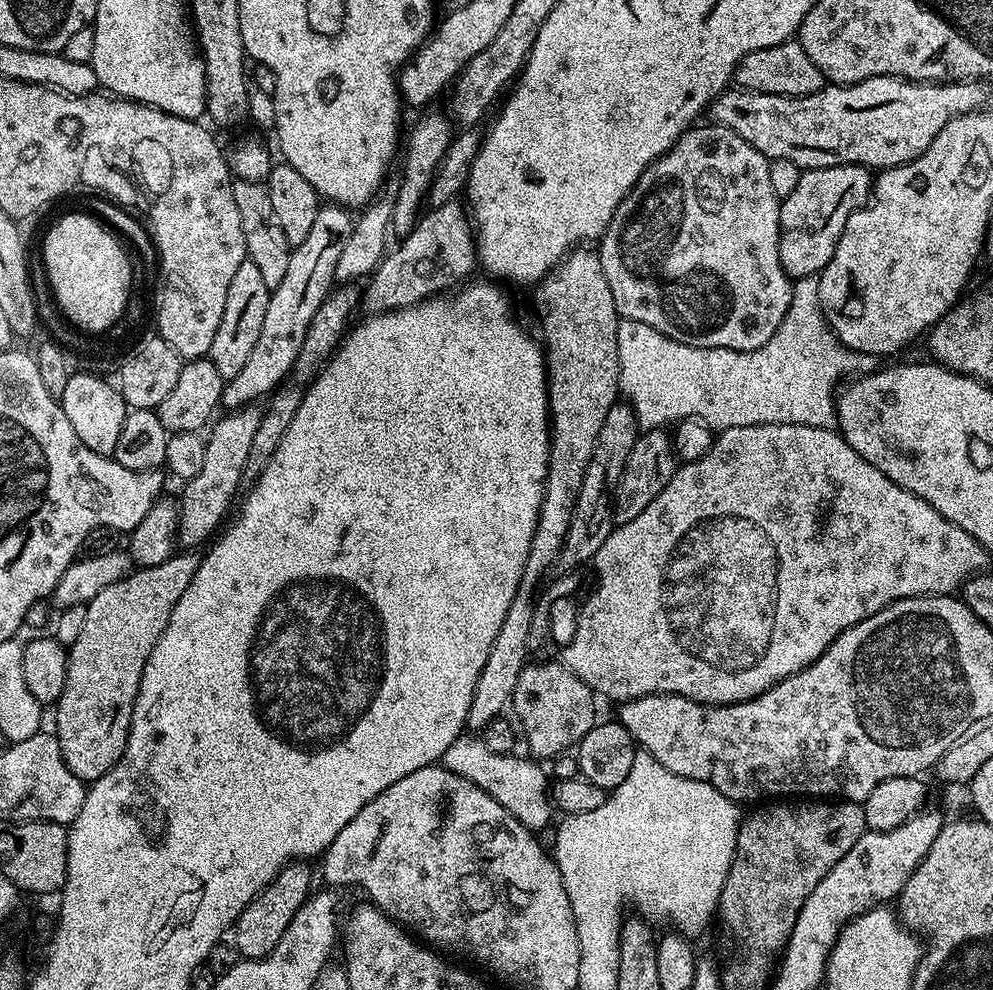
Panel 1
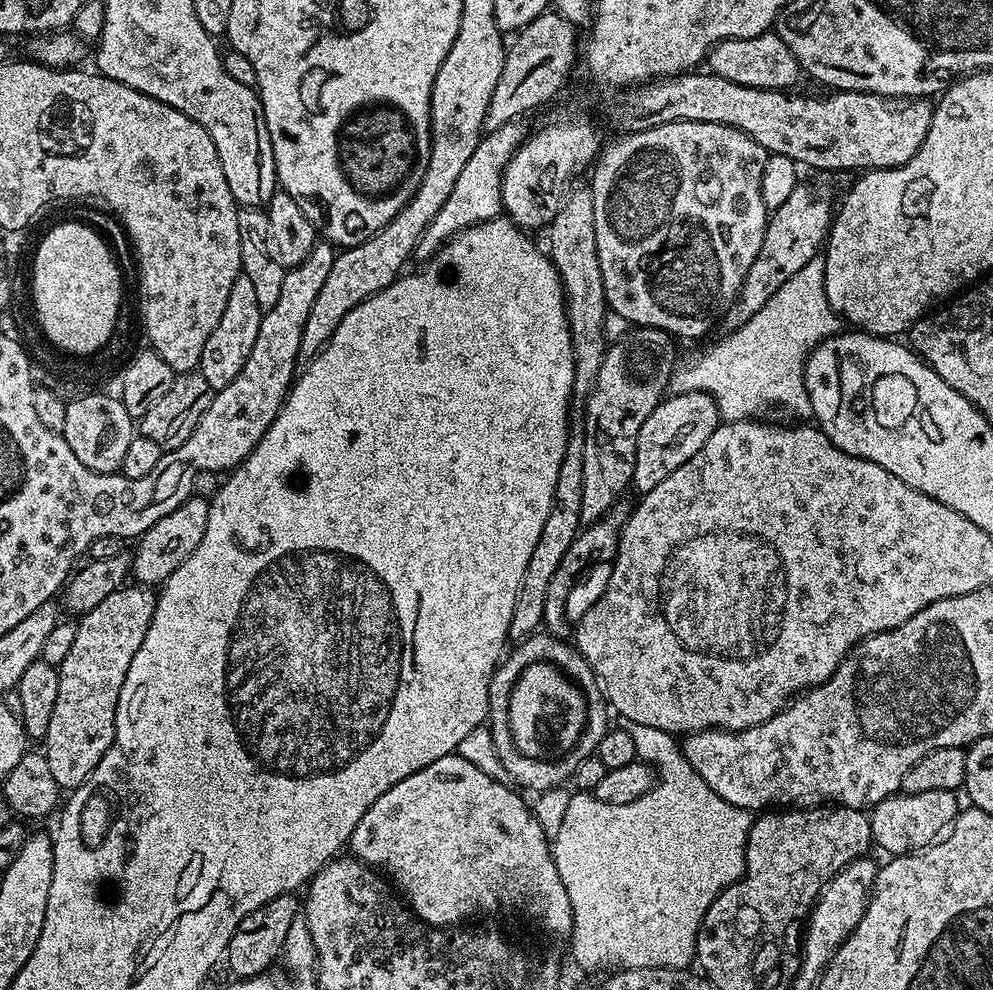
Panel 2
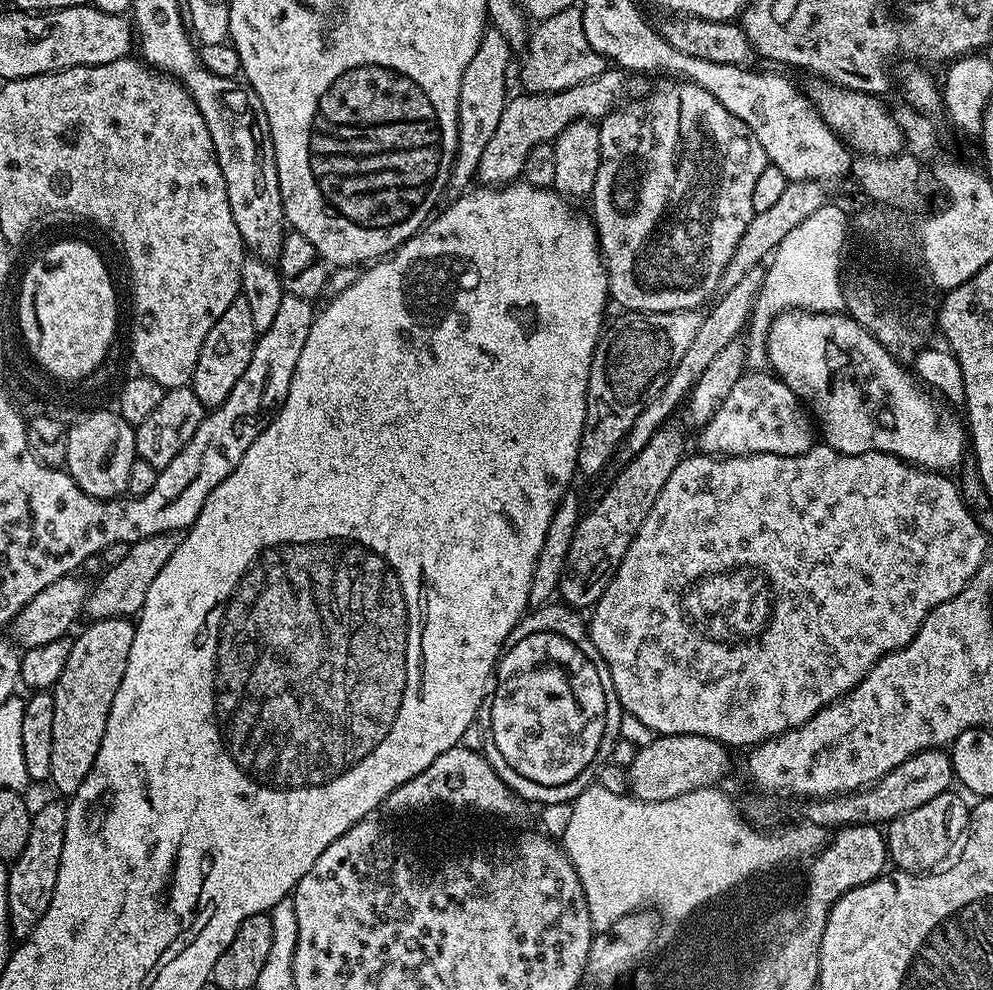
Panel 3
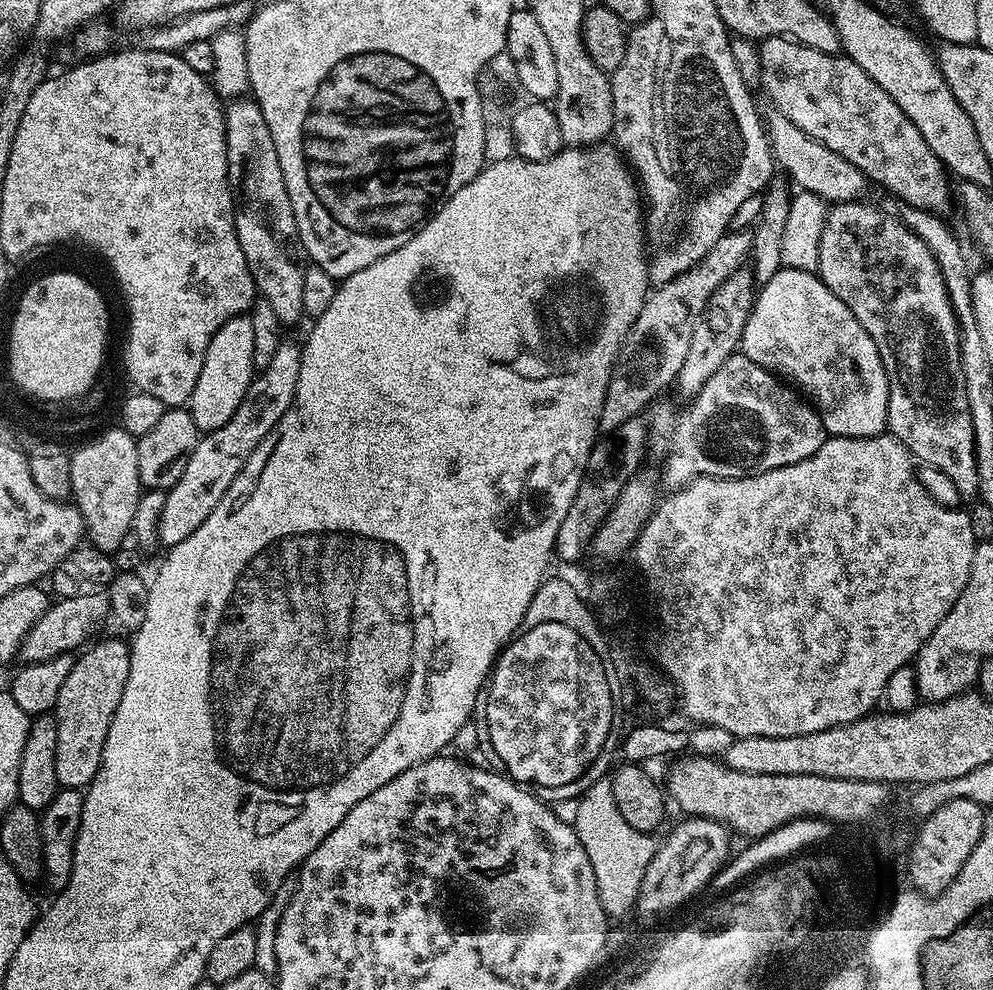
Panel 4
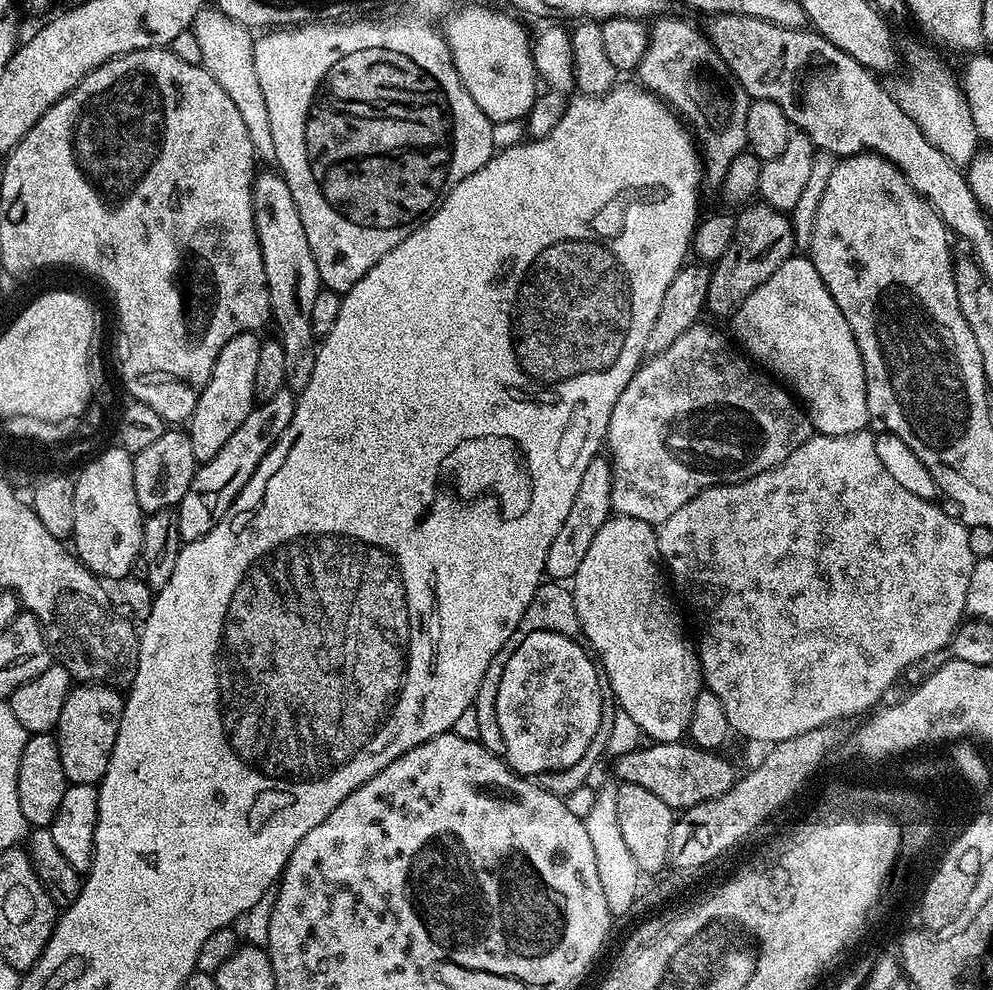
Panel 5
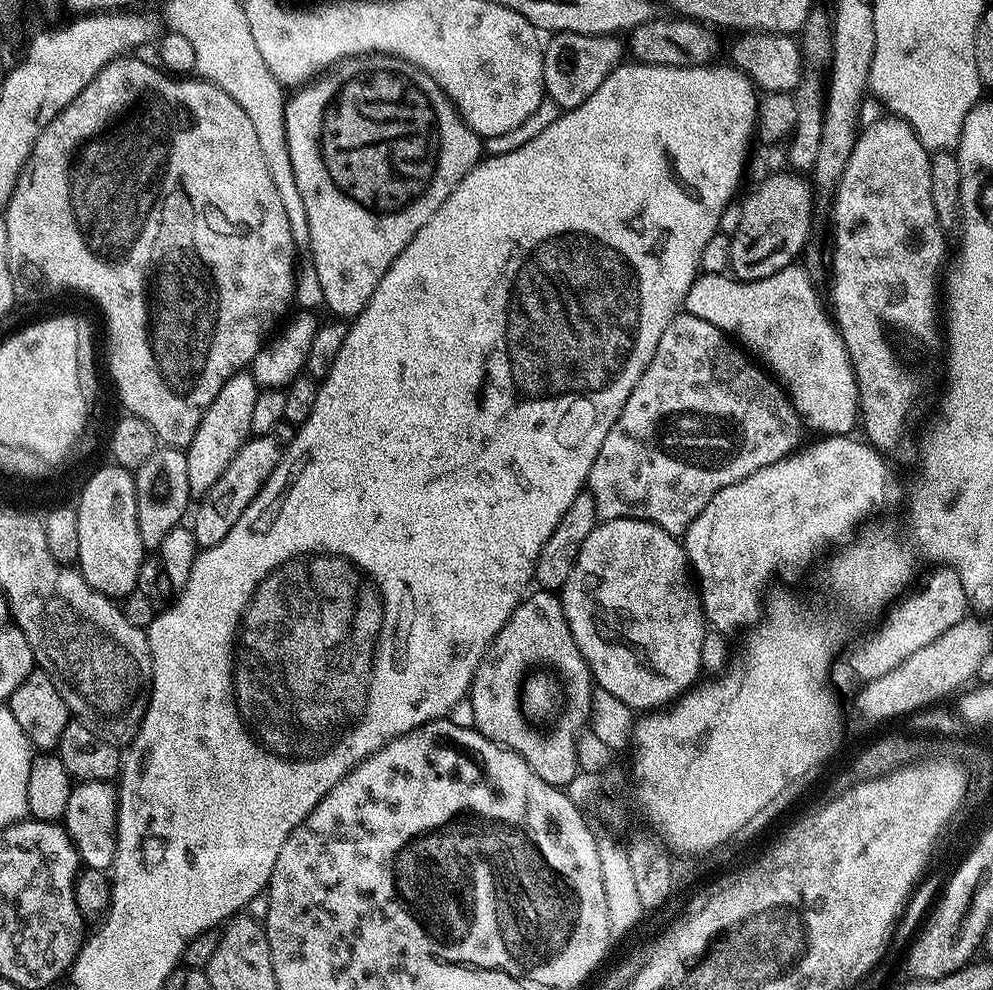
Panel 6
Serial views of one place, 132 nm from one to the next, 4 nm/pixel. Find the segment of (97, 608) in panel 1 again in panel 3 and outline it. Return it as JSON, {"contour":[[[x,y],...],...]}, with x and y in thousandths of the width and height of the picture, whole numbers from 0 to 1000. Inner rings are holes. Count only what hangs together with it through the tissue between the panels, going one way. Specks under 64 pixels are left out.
{"contour":[[[124,622],[94,626],[78,641],[73,648],[70,666],[62,676],[62,685],[58,685],[55,695],[51,696],[54,705],[54,751],[50,757],[50,782],[48,788],[64,806],[70,806],[87,790],[95,766],[99,766],[99,754],[103,754],[103,741],[107,741],[107,725],[115,709],[115,701],[127,681],[127,665],[131,665],[131,652],[135,648],[136,629]]]}

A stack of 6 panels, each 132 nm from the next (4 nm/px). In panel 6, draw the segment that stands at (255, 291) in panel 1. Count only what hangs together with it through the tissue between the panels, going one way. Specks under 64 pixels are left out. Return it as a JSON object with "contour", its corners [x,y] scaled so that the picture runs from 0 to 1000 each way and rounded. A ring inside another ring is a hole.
{"contour":[[[253,375],[237,376],[220,394],[220,402],[211,406],[207,418],[203,418],[203,426],[199,434],[195,434],[195,442],[187,454],[187,483],[191,486],[194,502],[200,503],[209,498],[211,491],[224,483],[228,471],[236,467],[236,459],[244,455],[244,451],[254,440],[254,420],[256,402],[260,393]]]}

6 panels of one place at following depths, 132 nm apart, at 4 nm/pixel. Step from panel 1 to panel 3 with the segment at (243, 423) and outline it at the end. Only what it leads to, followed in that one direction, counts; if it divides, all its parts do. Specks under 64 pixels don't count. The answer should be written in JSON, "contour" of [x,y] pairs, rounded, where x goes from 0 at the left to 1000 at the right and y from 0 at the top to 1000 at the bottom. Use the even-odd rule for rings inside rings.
{"contour":[[[164,537],[151,543],[143,543],[137,549],[131,549],[130,560],[119,571],[111,571],[104,575],[105,583],[98,590],[92,591],[89,607],[85,609],[85,618],[90,627],[106,626],[116,622],[136,623],[147,608],[147,596],[155,589],[159,576],[171,568],[171,560],[179,556],[183,541],[179,537]]]}

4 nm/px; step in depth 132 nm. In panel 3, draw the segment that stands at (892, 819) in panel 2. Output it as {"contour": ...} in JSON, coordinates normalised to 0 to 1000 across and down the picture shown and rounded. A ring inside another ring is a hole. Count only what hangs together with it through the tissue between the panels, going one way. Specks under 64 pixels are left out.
{"contour":[[[956,798],[945,802],[945,806],[937,806],[937,810],[924,814],[924,818],[916,818],[916,822],[895,828],[892,847],[897,872],[905,880],[923,883],[935,883],[946,878],[964,860],[972,843],[976,823],[976,809],[971,809],[963,798]]]}

